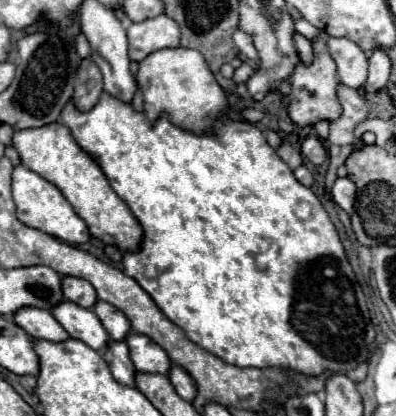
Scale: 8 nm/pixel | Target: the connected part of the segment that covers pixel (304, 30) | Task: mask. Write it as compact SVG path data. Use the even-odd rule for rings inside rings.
M299 19L299 21L295 21L295 27L297 27L297 31L303 35L303 37L307 37L311 43L315 43L315 37L319 37L319 29L315 29L309 21L303 21L303 19Z

